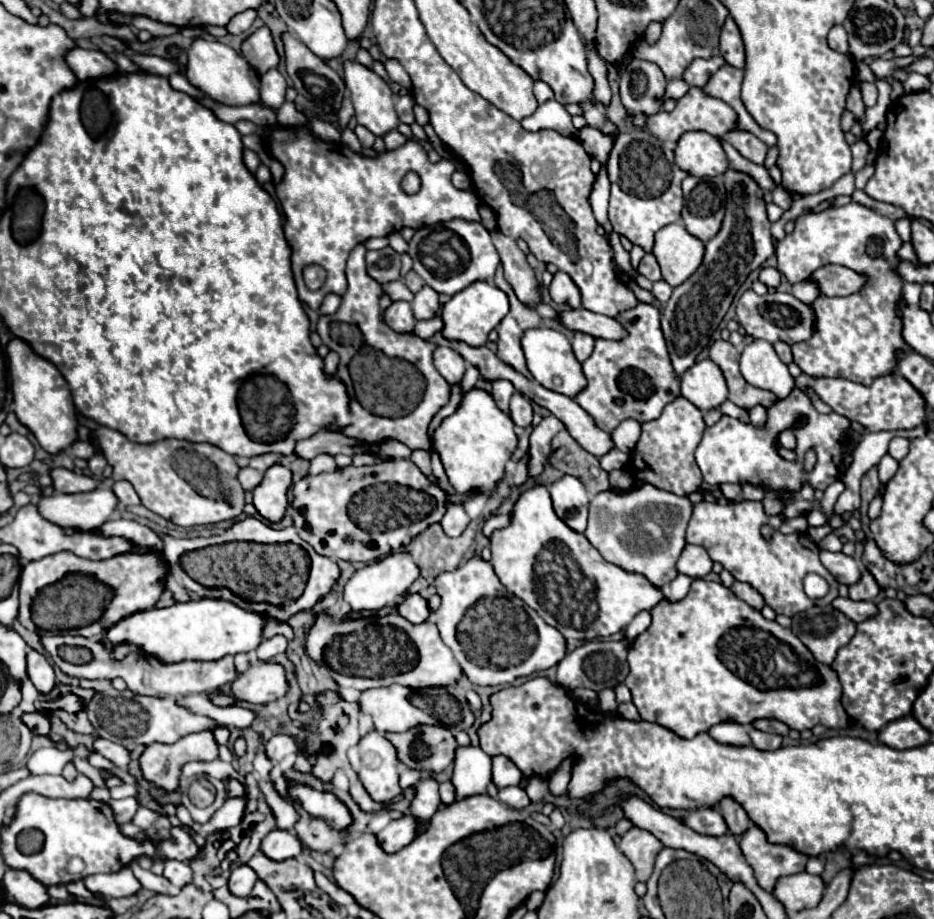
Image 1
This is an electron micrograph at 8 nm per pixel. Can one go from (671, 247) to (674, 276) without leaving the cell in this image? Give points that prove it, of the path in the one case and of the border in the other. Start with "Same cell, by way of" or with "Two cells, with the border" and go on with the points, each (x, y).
Same cell, by way of (677, 277)

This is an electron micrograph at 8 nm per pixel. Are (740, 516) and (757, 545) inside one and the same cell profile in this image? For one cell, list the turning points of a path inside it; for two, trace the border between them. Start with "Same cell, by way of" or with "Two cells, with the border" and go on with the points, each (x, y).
Same cell, by way of (746, 530)

